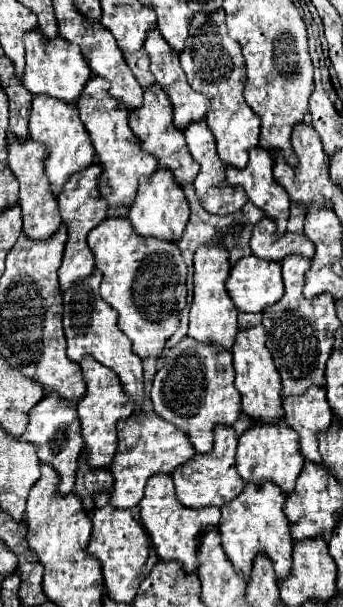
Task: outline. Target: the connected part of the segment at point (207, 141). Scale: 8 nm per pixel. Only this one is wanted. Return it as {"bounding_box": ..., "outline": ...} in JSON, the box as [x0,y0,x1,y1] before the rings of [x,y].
{"bounding_box":[183,121,247,215],"outline":[[[203,121],[191,123],[183,133],[185,133],[187,147],[189,147],[193,159],[201,165],[201,171],[199,171],[197,179],[193,181],[193,187],[195,187],[195,193],[197,193],[197,199],[199,199],[201,207],[207,209],[209,213],[215,213],[215,215],[229,215],[229,213],[239,211],[247,203],[247,195],[241,189],[229,187],[229,183],[225,181],[225,163],[217,155],[215,139],[213,139],[207,123],[203,123]]]}

